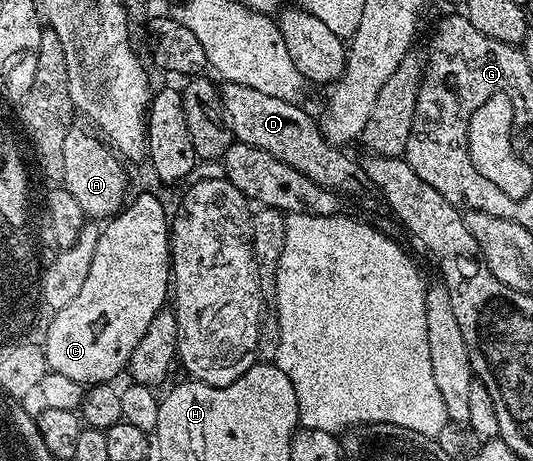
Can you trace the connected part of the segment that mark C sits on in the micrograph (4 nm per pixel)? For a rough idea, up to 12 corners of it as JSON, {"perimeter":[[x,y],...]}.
{"perimeter":[[152,193],[101,228],[81,293],[42,338],[49,370],[115,382],[170,297]]}

